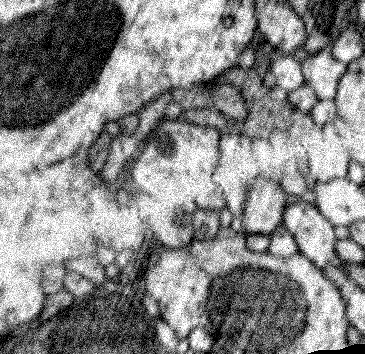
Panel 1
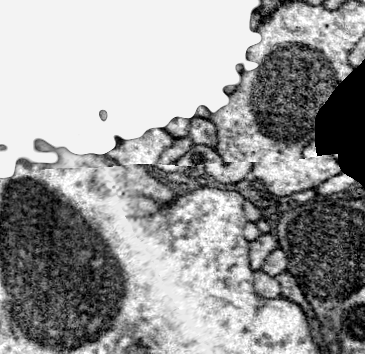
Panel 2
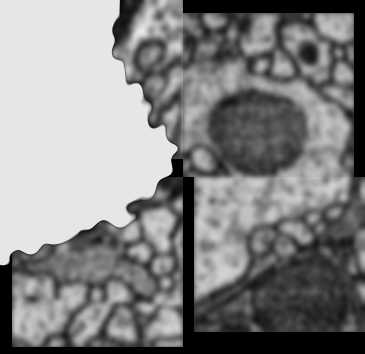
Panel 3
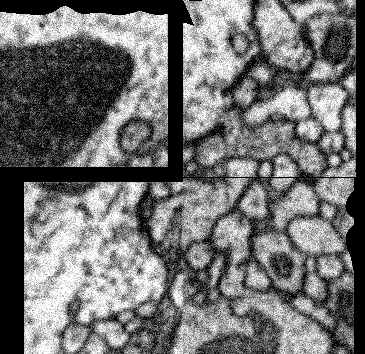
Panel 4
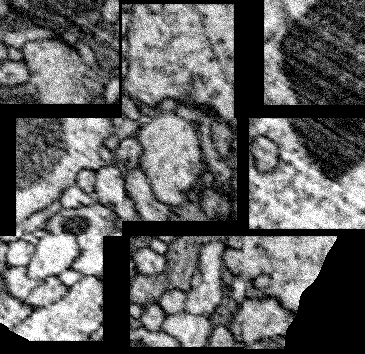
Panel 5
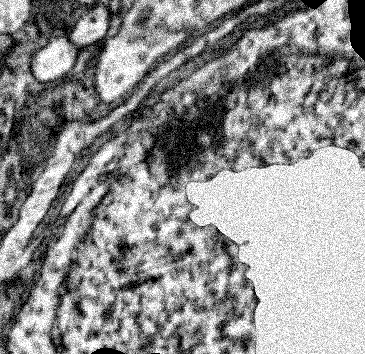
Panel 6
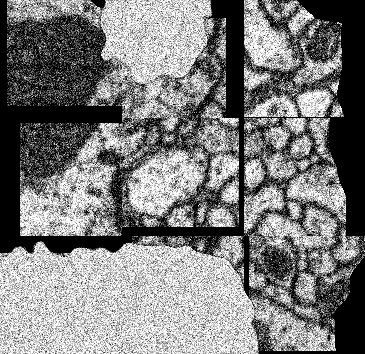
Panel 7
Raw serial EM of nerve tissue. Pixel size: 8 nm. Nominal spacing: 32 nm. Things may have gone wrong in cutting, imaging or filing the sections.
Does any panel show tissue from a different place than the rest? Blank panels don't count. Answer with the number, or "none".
6

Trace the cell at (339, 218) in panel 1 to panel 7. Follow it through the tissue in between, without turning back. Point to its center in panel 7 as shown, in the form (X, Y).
(281, 234)

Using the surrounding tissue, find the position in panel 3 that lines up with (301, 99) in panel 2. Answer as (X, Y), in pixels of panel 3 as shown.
(251, 141)

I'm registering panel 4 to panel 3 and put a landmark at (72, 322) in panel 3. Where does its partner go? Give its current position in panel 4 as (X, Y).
(214, 229)

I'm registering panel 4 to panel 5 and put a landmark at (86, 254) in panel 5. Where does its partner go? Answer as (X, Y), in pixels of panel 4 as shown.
(296, 205)

